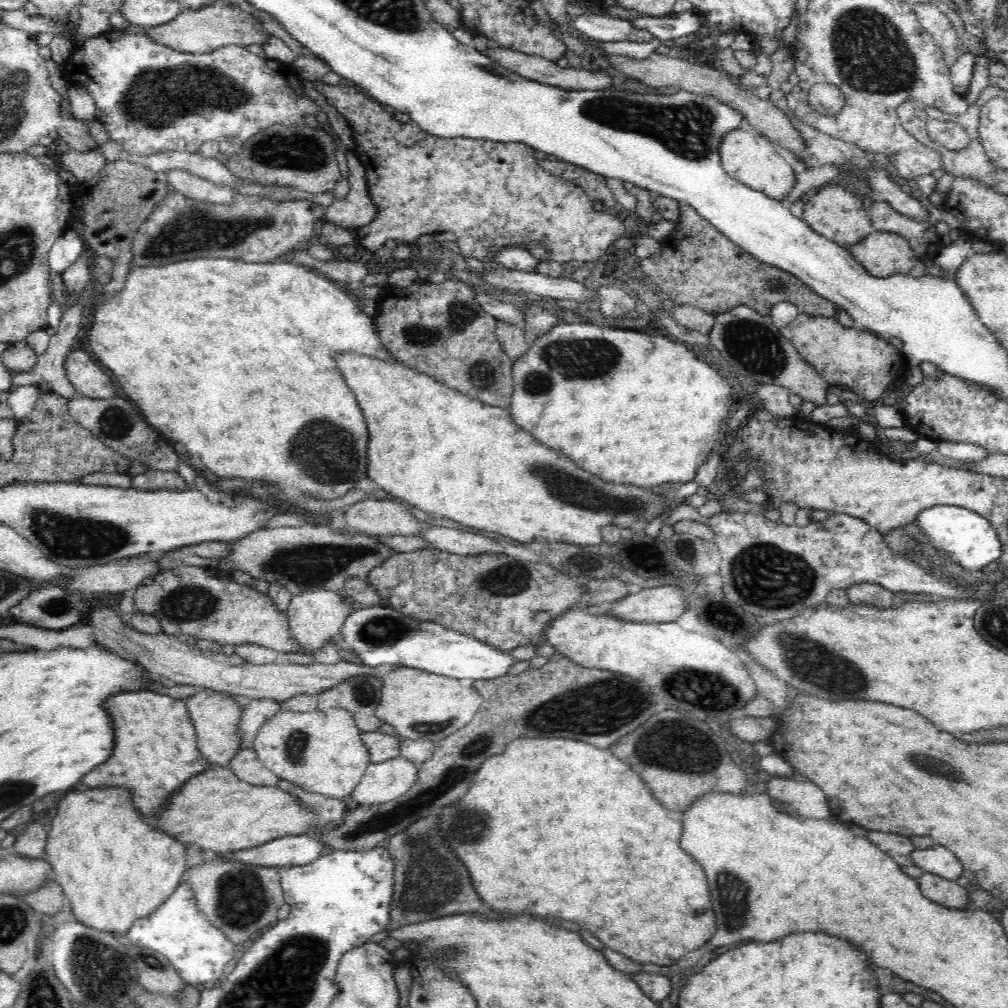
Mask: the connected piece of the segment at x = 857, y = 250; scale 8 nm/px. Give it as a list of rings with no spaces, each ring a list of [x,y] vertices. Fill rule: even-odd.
[[[874,231],[849,246],[852,256],[874,276],[910,273],[918,261],[908,239],[898,233]]]

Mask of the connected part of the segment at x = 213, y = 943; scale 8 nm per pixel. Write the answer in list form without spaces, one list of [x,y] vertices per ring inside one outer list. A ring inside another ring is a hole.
[[[186,881],[146,916],[134,920],[124,935],[130,943],[162,952],[186,984],[199,987],[209,987],[224,979],[222,970],[232,960],[236,945],[198,907],[194,887]]]

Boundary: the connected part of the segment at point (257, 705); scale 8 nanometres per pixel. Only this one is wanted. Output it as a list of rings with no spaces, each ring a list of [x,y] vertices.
[[[272,698],[251,699],[244,707],[244,714],[242,714],[242,720],[240,720],[240,729],[244,733],[244,742],[242,742],[240,749],[251,745],[251,740],[255,737],[261,724],[280,711],[282,701]]]

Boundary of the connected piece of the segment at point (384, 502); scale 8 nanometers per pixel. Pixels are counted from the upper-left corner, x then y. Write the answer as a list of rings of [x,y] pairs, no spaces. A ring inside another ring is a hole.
[[[368,498],[346,508],[346,521],[354,531],[378,536],[419,536],[424,523],[398,500]]]

